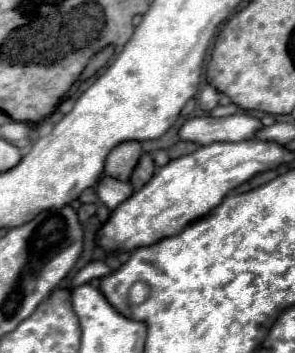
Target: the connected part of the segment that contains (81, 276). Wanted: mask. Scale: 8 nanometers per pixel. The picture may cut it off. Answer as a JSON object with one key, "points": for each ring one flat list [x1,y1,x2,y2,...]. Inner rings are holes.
{"points":[[91,261,91,263,87,263,87,265,73,277,73,281,71,281,71,285,69,285,69,291,73,291,73,289,79,287,79,285,89,283,89,281,95,279,95,277,107,277,107,273,111,273,111,269,109,269,103,261]]}

